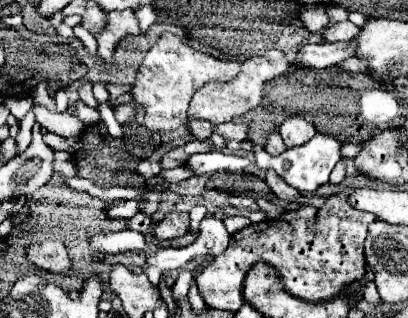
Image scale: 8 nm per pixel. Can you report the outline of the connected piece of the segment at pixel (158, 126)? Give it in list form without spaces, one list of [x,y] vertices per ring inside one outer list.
[[[164,34],[162,38],[166,40],[160,40],[156,42],[156,48],[152,46],[140,66],[140,72],[138,72],[138,80],[132,88],[132,96],[138,104],[142,104],[146,108],[146,120],[144,120],[144,126],[154,130],[154,132],[160,132],[160,130],[174,130],[178,126],[186,126],[198,140],[202,138],[208,138],[210,132],[212,132],[212,124],[206,122],[206,120],[190,120],[188,118],[188,104],[194,96],[194,92],[198,88],[202,88],[206,82],[226,82],[226,80],[233,80],[240,72],[241,65],[238,62],[222,62],[218,58],[208,58],[206,52],[200,52],[200,50],[194,50],[190,48],[188,44],[182,44],[182,40],[176,40],[174,34]]]

